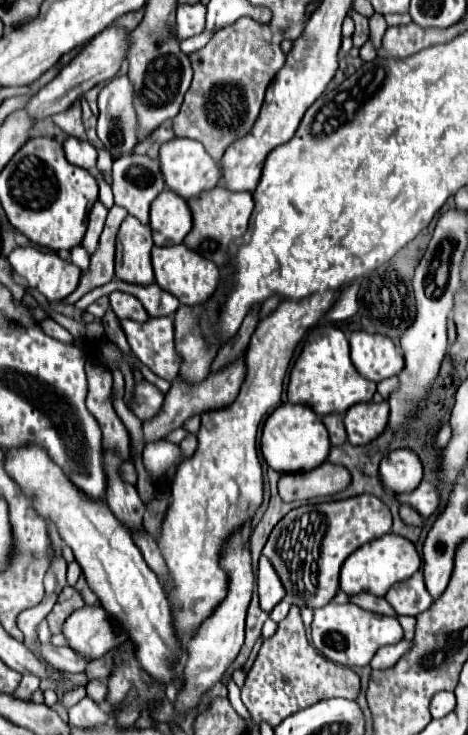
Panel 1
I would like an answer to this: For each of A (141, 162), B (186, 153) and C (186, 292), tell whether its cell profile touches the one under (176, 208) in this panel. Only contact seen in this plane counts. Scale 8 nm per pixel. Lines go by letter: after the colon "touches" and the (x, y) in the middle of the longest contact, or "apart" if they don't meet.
A: touches (150, 204)
B: touches (176, 194)
C: touches (168, 245)

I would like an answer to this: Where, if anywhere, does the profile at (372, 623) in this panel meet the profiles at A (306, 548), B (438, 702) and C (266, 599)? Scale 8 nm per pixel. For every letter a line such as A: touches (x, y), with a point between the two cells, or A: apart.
A: touches (322, 606)
B: apart
C: apart

